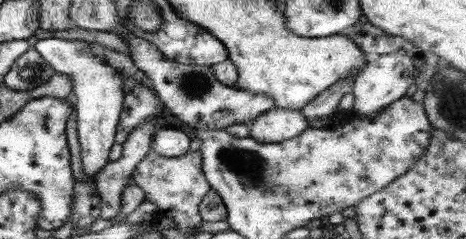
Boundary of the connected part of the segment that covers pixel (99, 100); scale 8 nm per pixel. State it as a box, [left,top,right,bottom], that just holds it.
[34,37,125,183]

